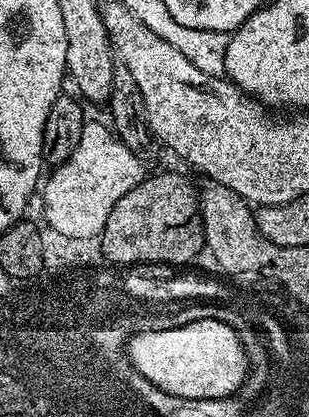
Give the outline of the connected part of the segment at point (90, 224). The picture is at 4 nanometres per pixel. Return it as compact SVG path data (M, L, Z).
M105 123L102 124L84 124L80 142L76 143L71 157L55 167L40 188L45 227L68 234L81 242L87 242L93 236L94 239L101 237L108 214L112 214L112 206L116 206L116 202L120 202L120 198L124 198L124 194L128 194L128 190L132 190L144 178L143 157L128 150L124 142Z

